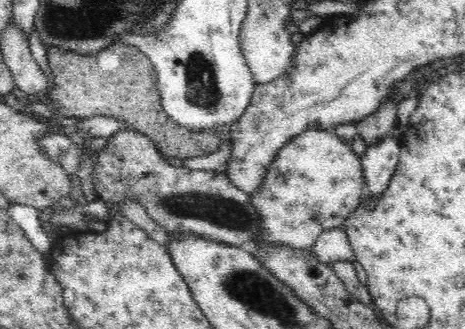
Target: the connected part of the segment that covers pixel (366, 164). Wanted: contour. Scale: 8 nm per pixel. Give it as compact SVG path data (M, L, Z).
M394 134L372 143L361 156L360 163L364 169L364 192L360 202L375 199L388 188L390 179L396 170L402 139L399 140Z

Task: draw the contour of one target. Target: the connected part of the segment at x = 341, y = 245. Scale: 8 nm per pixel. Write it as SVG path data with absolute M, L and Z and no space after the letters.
M343 227L324 230L314 244L318 260L332 264L336 261L354 261L353 248Z

